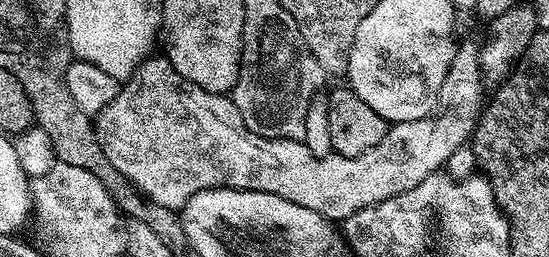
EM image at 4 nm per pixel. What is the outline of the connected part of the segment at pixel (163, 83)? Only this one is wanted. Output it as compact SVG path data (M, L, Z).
M461 42L456 48L456 56L450 65L450 73L446 73L446 81L442 81L440 101L437 103L435 111L418 121L391 124L386 137L382 137L382 141L378 141L378 145L374 145L374 149L366 149L366 153L362 153L362 157L350 157L347 159L341 155L336 155L327 159L316 159L310 153L308 146L301 140L267 139L261 135L250 133L250 129L246 129L246 121L242 121L242 113L238 113L238 109L232 104L231 98L227 94L215 95L190 81L186 81L186 77L182 77L178 73L178 69L174 69L174 65L170 65L170 61L166 57L159 57L160 59L149 57L143 63L138 64L136 72L121 86L120 92L114 97L114 101L110 101L110 105L106 105L100 110L100 114L95 116L96 136L100 139L100 144L106 153L106 157L110 157L110 162L114 164L114 169L118 169L118 173L125 175L143 195L149 195L154 201L158 201L158 205L166 205L171 211L179 212L183 209L186 201L190 201L190 197L194 197L194 193L225 187L235 191L272 193L274 197L282 197L286 201L294 201L294 205L302 205L302 209L314 209L314 213L323 215L329 221L343 221L349 219L354 213L358 213L358 209L366 209L370 205L378 205L390 197L398 197L398 193L406 193L406 189L414 189L414 185L418 185L418 181L426 181L426 177L437 174L447 164L450 153L454 153L454 149L465 146L471 140L472 134L476 132L476 123L480 120L480 114L483 113L486 102L486 91L484 95L486 78L485 72L482 70L480 50L481 48L477 45Z

